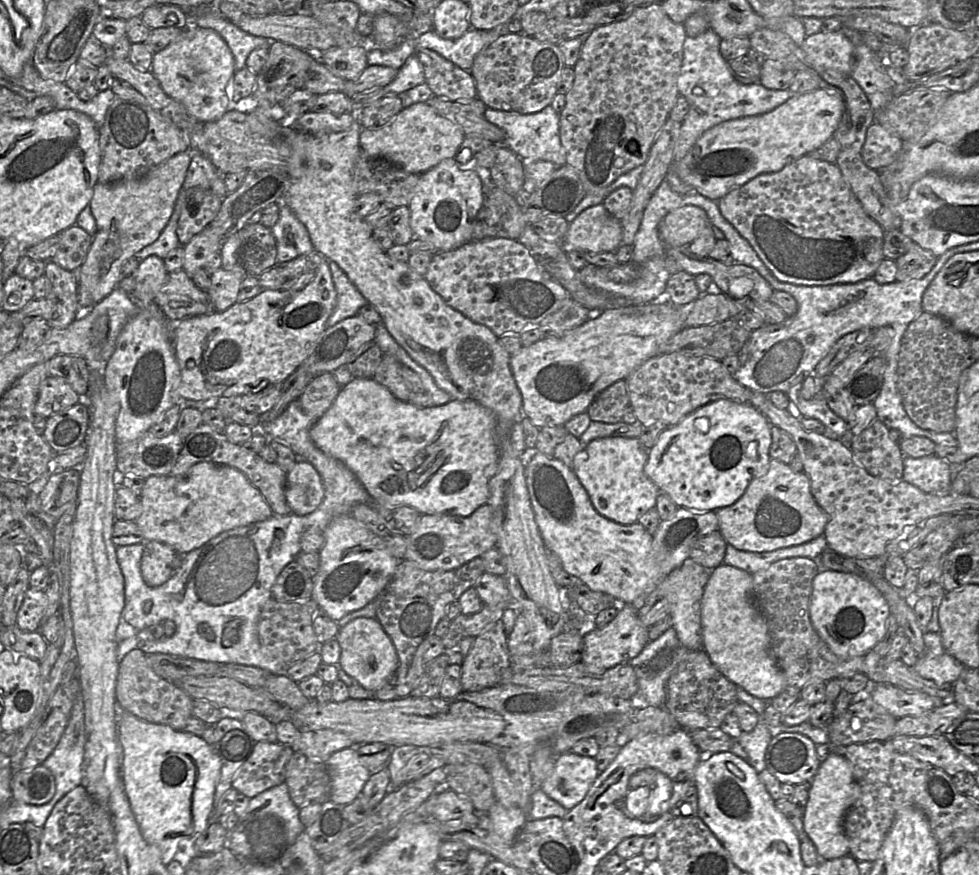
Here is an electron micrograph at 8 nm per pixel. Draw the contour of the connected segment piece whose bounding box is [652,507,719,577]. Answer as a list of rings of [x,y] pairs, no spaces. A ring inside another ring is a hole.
[[[678,507],[670,519],[660,521],[657,530],[653,534],[652,552],[654,562],[662,577],[667,576],[687,559],[690,559],[690,552],[696,540],[718,530],[719,522],[715,511],[695,512]]]

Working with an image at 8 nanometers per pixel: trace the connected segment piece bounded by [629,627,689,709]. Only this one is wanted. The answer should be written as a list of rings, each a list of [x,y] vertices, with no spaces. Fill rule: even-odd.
[[[671,627],[655,640],[649,641],[643,650],[629,661],[635,670],[639,687],[638,692],[630,699],[633,702],[633,708],[664,706],[667,682],[688,652],[689,650],[679,641],[675,629]]]

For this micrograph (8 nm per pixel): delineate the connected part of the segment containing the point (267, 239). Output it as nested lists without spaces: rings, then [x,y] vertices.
[[[260,222],[247,224],[242,228],[242,240],[240,264],[246,275],[258,277],[277,265],[276,240],[271,229]]]

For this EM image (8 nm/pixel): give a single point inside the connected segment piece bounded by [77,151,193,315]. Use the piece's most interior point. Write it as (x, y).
(130, 214)

